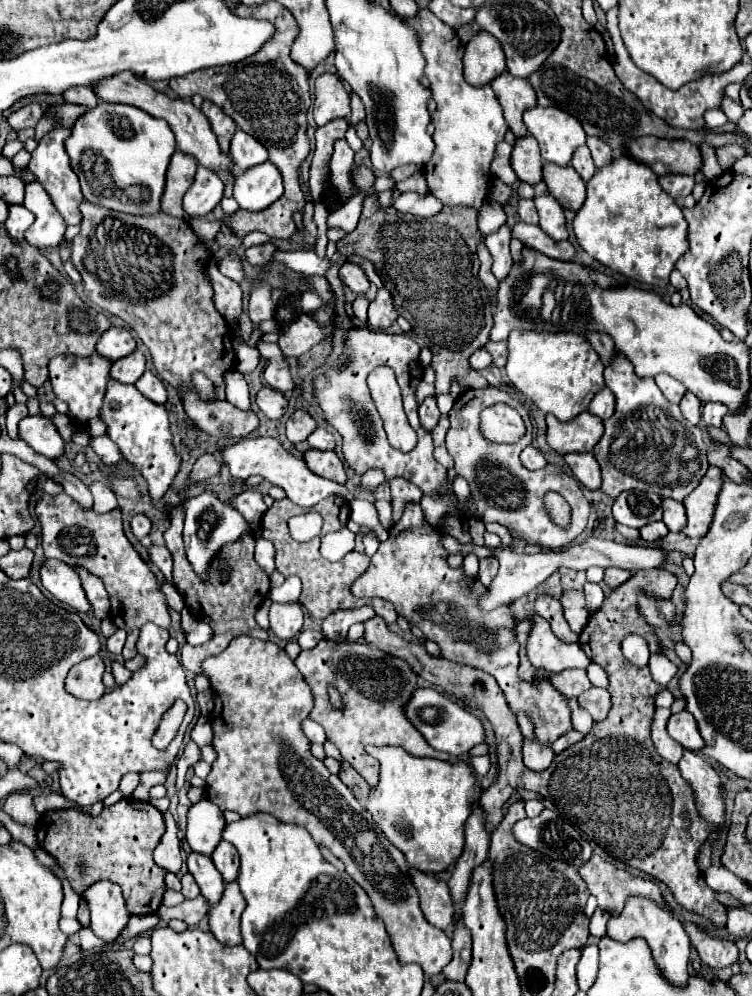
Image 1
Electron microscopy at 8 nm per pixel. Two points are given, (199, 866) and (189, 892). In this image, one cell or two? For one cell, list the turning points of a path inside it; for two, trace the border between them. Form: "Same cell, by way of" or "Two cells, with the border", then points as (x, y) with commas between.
Two cells, with the border (189, 871), (191, 872), (191, 875), (195, 878), (197, 885), (199, 885), (200, 887), (200, 896)

